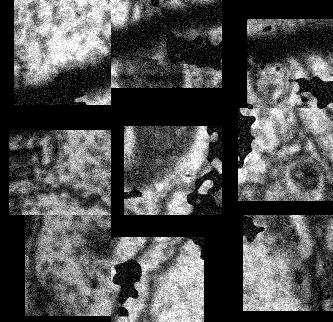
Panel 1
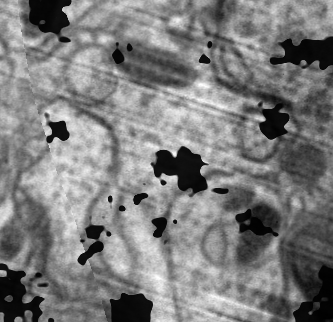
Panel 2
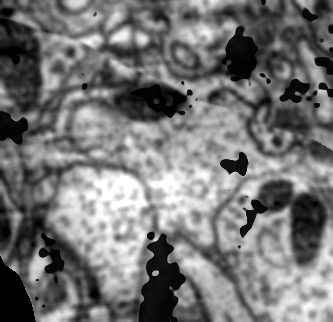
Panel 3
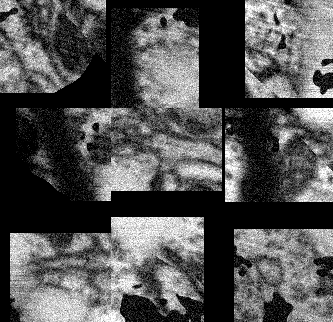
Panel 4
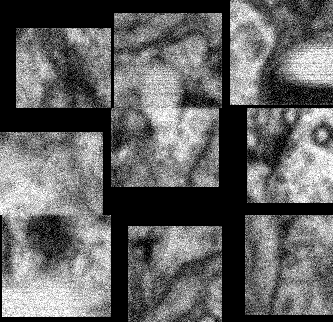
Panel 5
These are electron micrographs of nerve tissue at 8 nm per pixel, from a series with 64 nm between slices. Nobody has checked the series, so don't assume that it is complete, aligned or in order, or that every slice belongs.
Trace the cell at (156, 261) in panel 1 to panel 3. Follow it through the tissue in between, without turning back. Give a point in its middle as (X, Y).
(182, 294)

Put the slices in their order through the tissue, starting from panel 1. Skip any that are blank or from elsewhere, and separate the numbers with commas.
1, 5, 4, 2, 3

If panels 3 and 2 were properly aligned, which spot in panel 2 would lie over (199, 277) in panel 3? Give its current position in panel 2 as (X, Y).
(136, 248)

